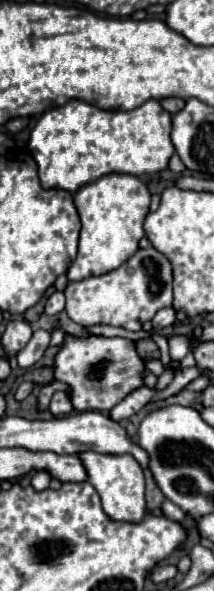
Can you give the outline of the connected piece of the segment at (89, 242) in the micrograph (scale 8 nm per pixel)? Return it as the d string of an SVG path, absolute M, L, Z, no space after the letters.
M111 173L103 175L93 183L83 185L73 195L73 201L79 211L83 227L81 227L77 257L67 269L69 281L81 281L121 267L139 249L139 239L145 235L143 221L149 213L149 201L151 201L147 185L135 175Z

